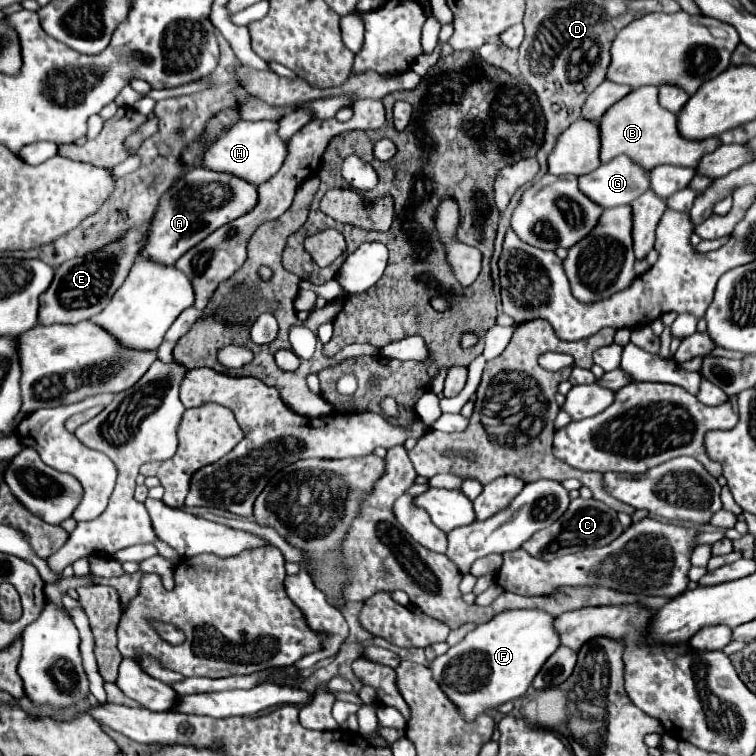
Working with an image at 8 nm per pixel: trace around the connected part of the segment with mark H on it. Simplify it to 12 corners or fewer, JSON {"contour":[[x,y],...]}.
{"contour":[[240,120],[206,150],[208,170],[258,186],[280,170],[278,122]]}

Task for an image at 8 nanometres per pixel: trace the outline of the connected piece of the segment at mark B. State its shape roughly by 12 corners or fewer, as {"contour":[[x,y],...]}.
{"contour":[[656,86],[636,88],[600,120],[602,162],[698,168],[722,144],[686,140]]}

